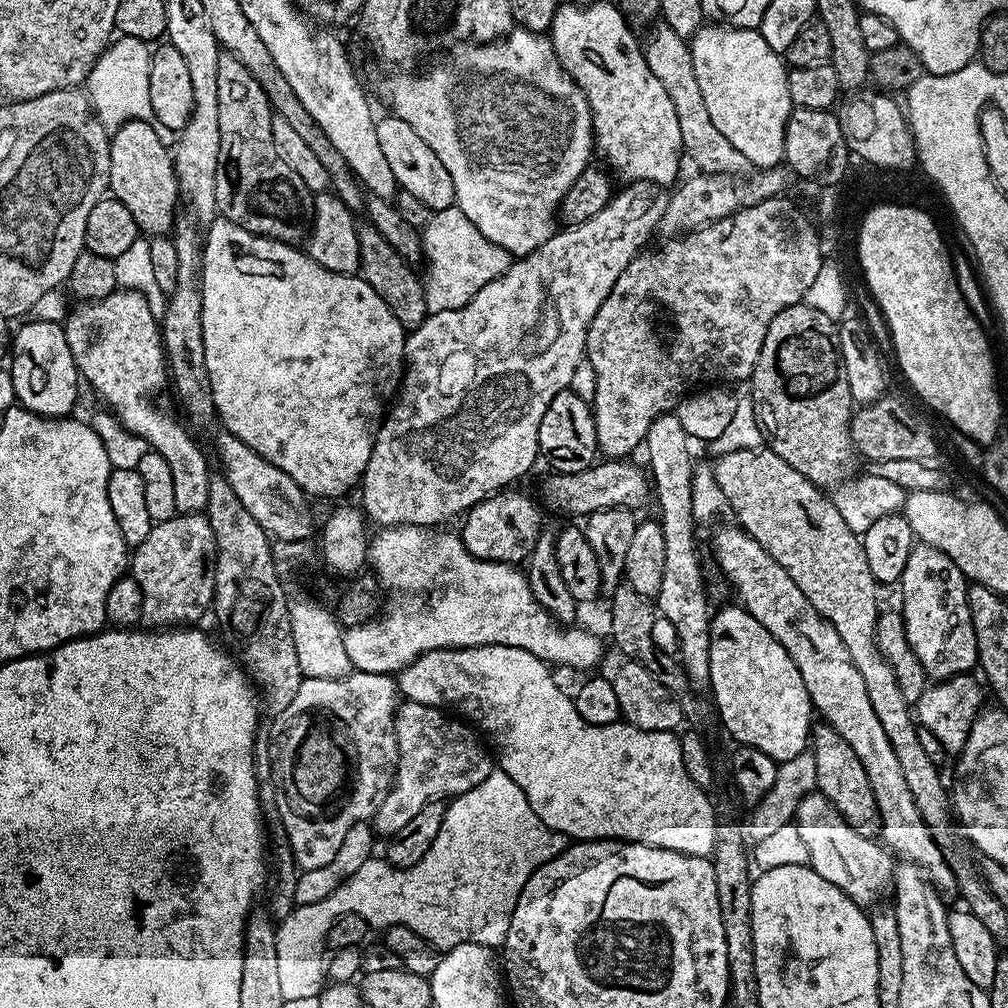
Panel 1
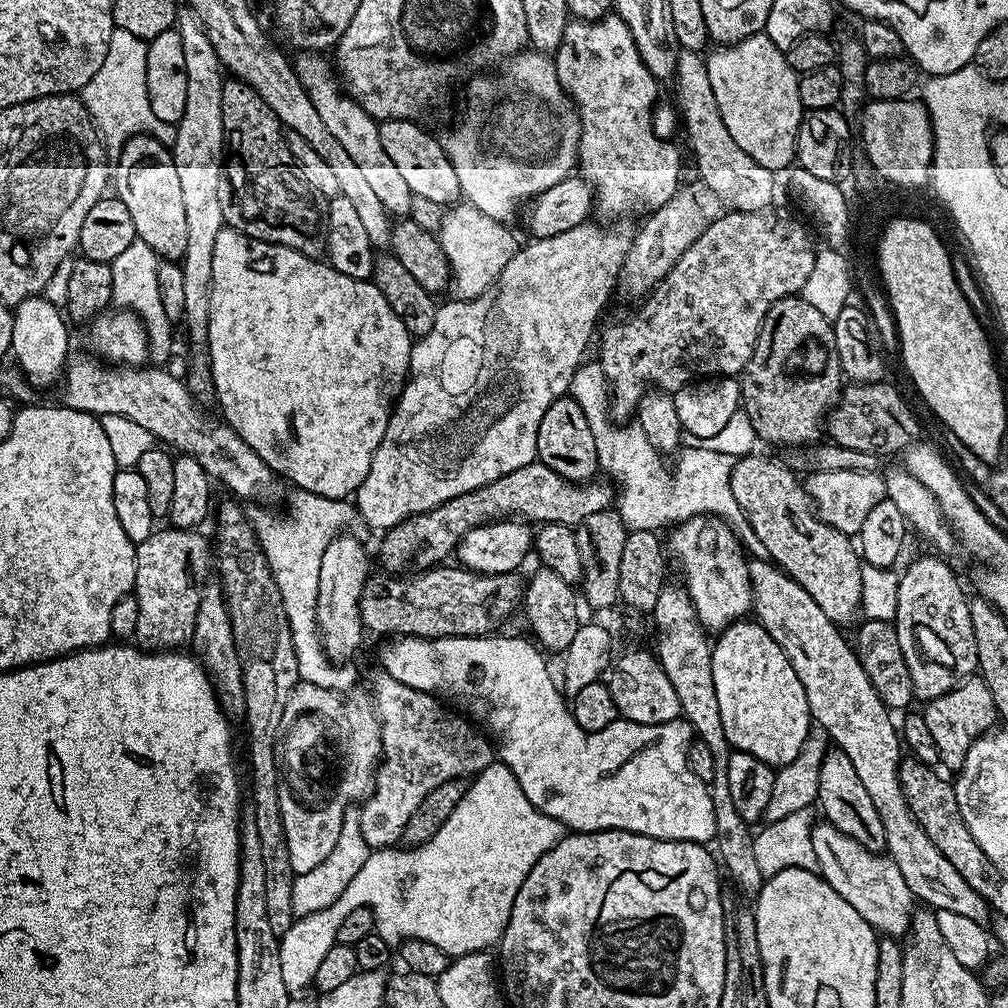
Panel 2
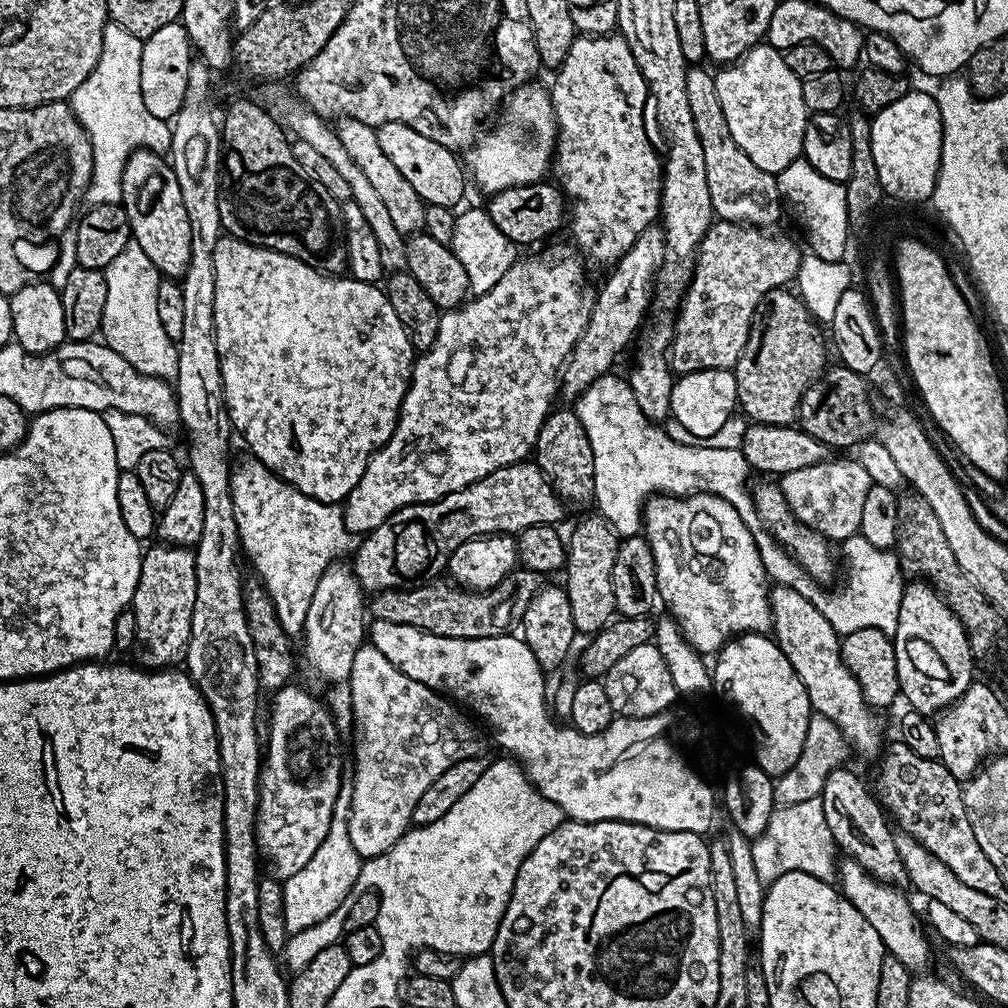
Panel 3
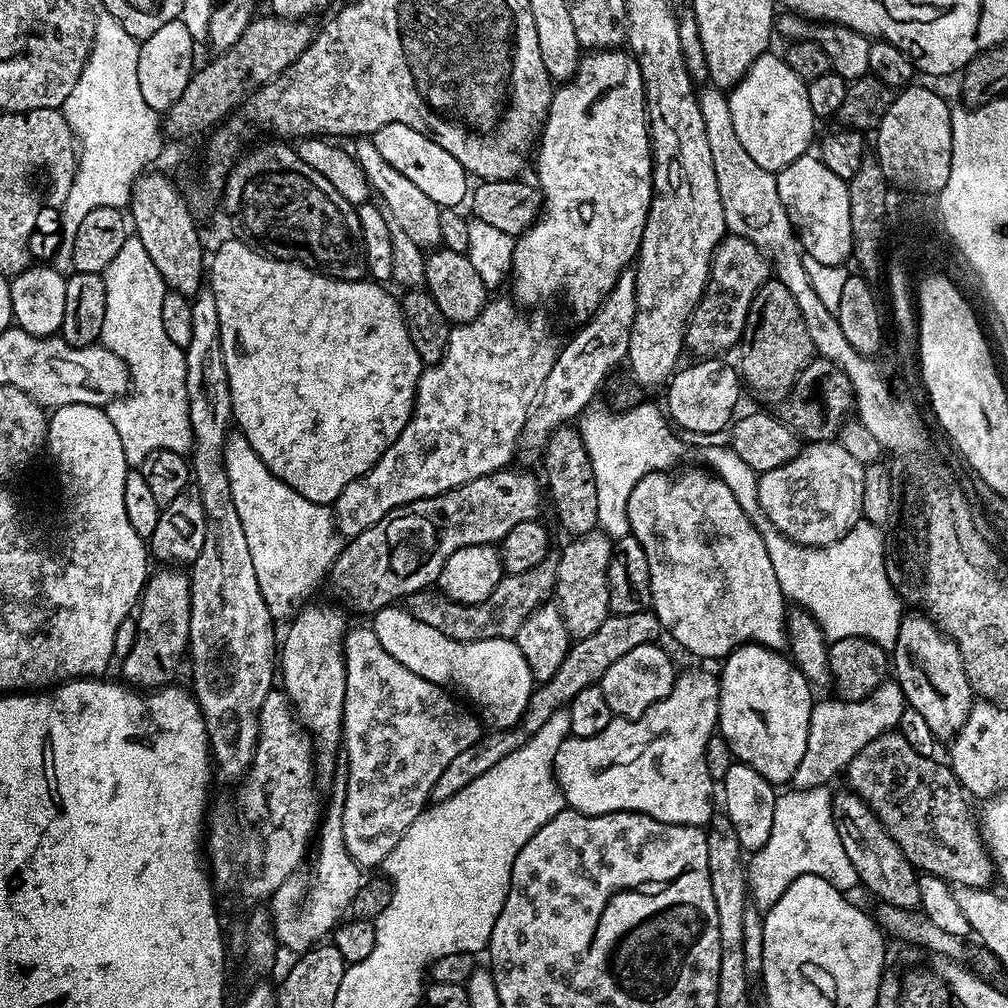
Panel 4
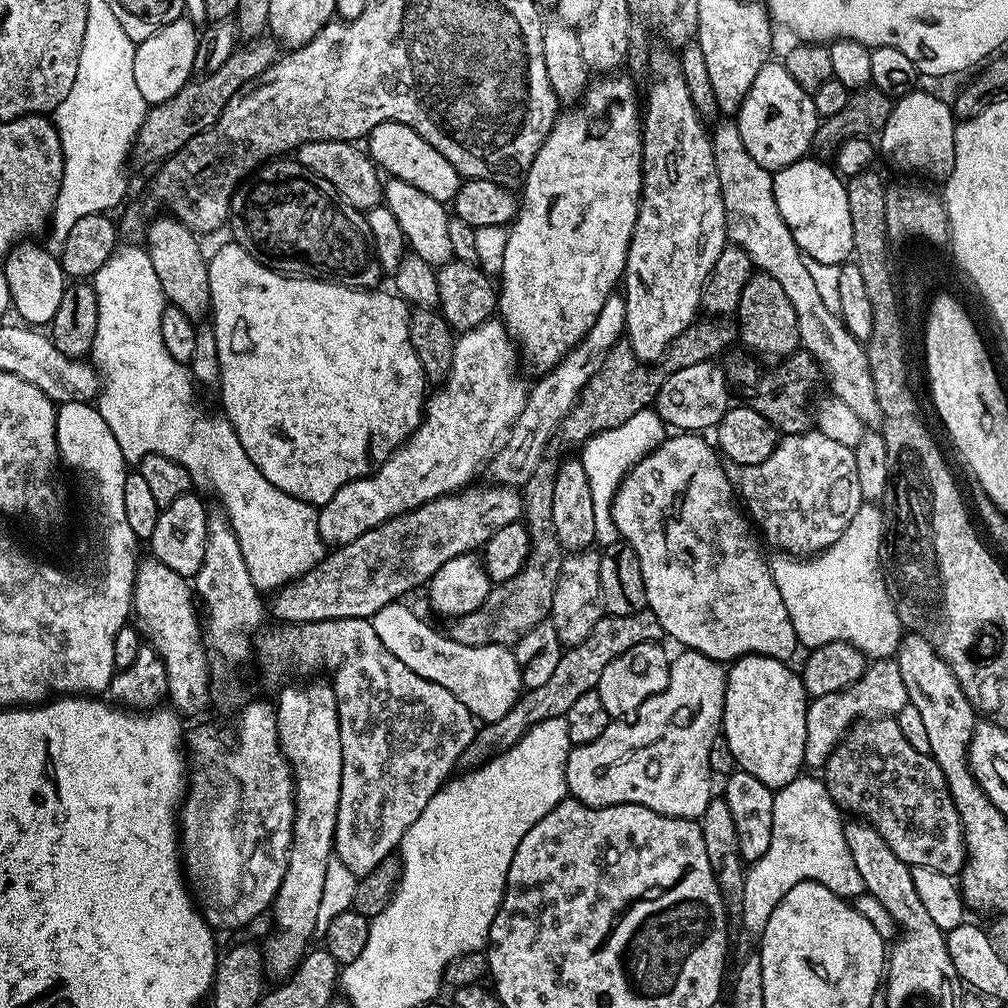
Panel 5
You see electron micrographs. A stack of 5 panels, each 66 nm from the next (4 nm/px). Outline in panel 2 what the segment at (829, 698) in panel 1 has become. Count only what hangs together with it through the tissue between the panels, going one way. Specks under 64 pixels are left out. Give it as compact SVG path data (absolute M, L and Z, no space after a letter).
M756 558L749 563L748 573L752 583L752 606L755 619L782 646L786 658L790 658L790 666L794 666L794 674L798 674L798 682L802 682L802 690L806 690L806 702L808 703L809 717L818 725L824 733L830 737L831 743L839 751L854 762L854 771L862 781L862 786L866 786L866 791L870 794L870 799L874 801L874 810L878 810L878 818L882 818L882 830L886 830L886 842L884 843L886 855L893 860L902 870L902 878L906 878L906 886L910 886L913 897L920 900L921 905L932 910L951 910L954 914L966 914L966 918L974 918L974 922L984 924L989 919L990 909L984 899L974 890L970 890L970 885L950 862L930 842L926 830L914 818L910 806L904 797L904 791L900 785L900 762L902 759L902 736L892 725L890 709L880 701L880 695L874 690L866 670L862 670L862 662L856 657L856 649L839 632L838 624L826 616L818 603L814 602L810 594L806 592L794 580L788 576L776 564L764 558Z

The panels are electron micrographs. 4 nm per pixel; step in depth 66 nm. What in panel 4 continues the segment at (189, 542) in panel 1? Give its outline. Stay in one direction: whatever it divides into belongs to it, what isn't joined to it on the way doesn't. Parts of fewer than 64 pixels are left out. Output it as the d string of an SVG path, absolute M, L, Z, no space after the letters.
M160 566L153 571L144 584L144 591L140 594L138 601L138 615L136 621L136 641L134 650L126 654L119 661L119 679L125 685L135 686L140 690L159 690L171 685L172 680L180 672L180 659L185 659L188 646L188 635L190 634L190 594L192 593L192 582L187 571L176 566Z

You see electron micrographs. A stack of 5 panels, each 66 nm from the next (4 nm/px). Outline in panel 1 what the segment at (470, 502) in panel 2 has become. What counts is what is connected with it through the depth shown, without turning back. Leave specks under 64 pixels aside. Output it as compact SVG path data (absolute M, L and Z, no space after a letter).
M608 458L603 462L597 462L572 476L565 472L548 474L540 488L539 499L543 507L547 511L549 508L552 512L561 512L564 516L587 518L607 508L637 510L647 502L648 496L650 500L650 476L643 467L640 469L638 465L631 464L633 461L628 458Z

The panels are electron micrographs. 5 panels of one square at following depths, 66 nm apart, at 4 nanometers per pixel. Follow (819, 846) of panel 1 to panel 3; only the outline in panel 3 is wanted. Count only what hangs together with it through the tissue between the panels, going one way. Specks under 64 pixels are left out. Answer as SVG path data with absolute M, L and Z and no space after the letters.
M841 859L838 864L838 888L848 901L878 930L878 938L882 938L884 951L889 956L898 958L902 966L906 966L909 972L916 974L928 964L928 940L916 921L916 912L912 904L903 896L899 887L884 884L878 878L871 876L856 860Z

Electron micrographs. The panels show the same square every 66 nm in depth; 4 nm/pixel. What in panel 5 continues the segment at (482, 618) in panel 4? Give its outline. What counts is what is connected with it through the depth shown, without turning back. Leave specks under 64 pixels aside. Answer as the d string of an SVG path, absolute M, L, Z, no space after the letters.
M545 458L538 470L534 470L534 474L530 474L530 478L522 486L522 520L528 525L528 537L532 543L522 570L514 578L495 585L478 610L465 616L457 616L449 623L452 625L446 628L446 635L454 642L462 642L462 646L514 646L522 638L522 634L534 630L534 626L545 623L551 617L554 586L558 586L558 574L566 555L564 547L558 542L552 517L556 465L555 459Z

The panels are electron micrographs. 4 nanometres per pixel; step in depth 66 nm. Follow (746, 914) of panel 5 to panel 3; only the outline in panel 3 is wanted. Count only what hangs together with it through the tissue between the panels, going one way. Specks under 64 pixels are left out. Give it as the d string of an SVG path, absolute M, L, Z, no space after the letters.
M820 797L809 798L807 802L794 802L777 807L772 813L766 830L751 841L755 869L761 882L773 884L782 874L801 872L819 880L835 881L838 876L838 849L826 826L826 810L822 810Z

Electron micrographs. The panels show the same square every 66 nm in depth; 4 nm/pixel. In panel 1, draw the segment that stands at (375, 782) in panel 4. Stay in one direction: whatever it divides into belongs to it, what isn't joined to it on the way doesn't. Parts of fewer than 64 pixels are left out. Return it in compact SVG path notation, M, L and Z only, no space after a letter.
M413 700L401 703L396 709L396 737L398 738L398 766L396 767L396 779L391 790L386 794L382 806L378 806L374 817L374 828L384 838L389 838L396 831L406 826L406 822L422 810L431 800L444 800L455 798L469 792L474 786L486 782L486 778L494 770L494 756L480 745L480 740L471 732L469 725L463 719L453 718L451 715L443 716L440 708L431 708L425 704L419 704Z

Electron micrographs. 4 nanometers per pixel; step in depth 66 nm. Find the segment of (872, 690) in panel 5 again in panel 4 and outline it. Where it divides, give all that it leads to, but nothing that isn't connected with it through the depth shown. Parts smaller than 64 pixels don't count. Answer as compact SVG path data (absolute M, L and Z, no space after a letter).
M885 679L868 696L861 700L847 698L836 700L817 699L810 710L810 730L806 734L806 750L802 754L802 762L798 762L798 770L794 770L790 781L796 790L810 790L831 785L836 775L843 773L848 764L874 738L883 732L899 729L900 719L906 707L906 701L900 685L895 679Z

